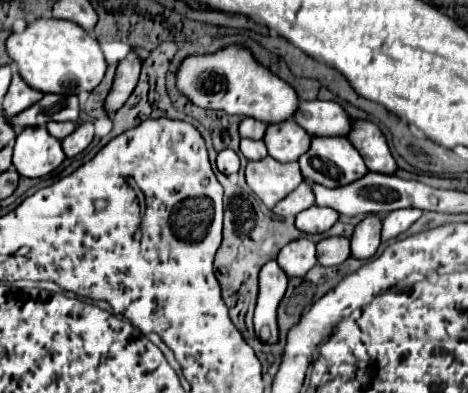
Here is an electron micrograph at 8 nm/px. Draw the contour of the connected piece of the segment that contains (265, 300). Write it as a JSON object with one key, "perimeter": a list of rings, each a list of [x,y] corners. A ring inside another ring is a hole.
{"perimeter":[[[269,261],[259,273],[259,299],[257,299],[257,307],[255,307],[253,325],[255,325],[257,337],[263,327],[269,329],[271,335],[269,335],[267,343],[271,343],[271,345],[275,345],[279,341],[277,307],[285,295],[285,289],[287,289],[285,271],[275,261]]]}

